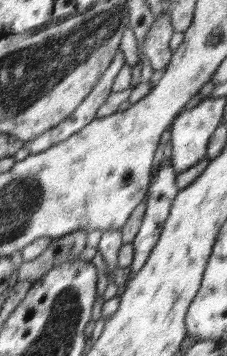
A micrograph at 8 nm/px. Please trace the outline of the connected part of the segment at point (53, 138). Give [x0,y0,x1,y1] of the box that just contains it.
[28,49,125,154]

